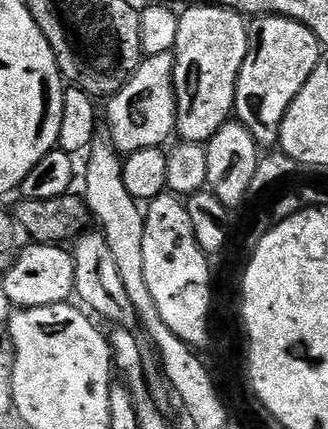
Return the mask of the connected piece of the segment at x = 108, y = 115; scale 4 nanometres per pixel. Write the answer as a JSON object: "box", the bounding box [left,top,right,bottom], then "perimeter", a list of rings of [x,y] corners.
{"box":[104,52,175,156],"perimeter":[[[171,52],[147,55],[131,73],[130,80],[104,107],[104,127],[114,148],[123,156],[149,147],[162,147],[169,135],[175,134],[174,57]]]}

